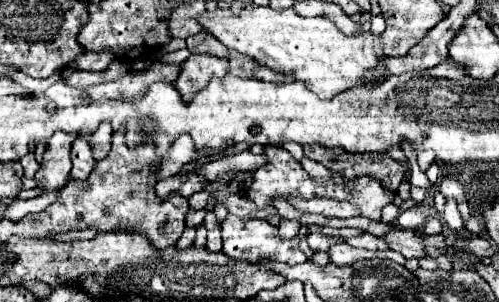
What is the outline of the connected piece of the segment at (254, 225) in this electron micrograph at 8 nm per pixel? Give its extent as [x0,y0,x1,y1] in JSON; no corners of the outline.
[222,214,307,266]

